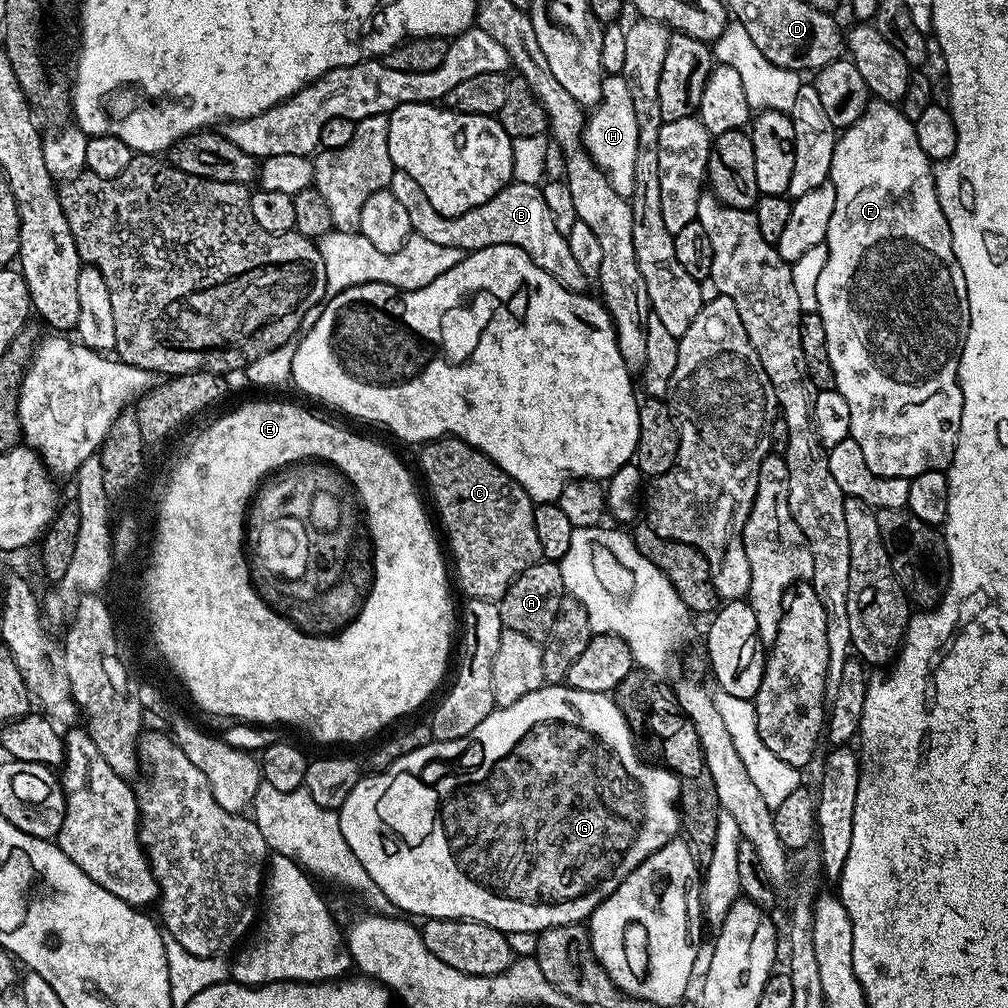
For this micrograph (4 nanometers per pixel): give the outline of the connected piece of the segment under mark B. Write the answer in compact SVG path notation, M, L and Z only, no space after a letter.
M396 170L392 174L390 191L402 206L406 206L406 214L410 214L413 233L422 238L430 238L430 242L438 242L438 246L454 246L464 253L477 252L486 246L518 246L546 274L550 274L562 286L572 291L583 293L589 277L578 270L578 262L574 262L574 254L570 254L567 236L558 232L554 218L547 209L541 189L534 184L517 184L509 182L494 198L482 202L482 206L474 206L474 210L466 210L466 214L443 216L430 206L426 194L422 194L422 186L410 178L410 174Z

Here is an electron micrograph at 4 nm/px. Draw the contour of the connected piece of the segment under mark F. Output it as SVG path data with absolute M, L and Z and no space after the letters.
M873 99L862 118L858 118L858 122L854 122L837 135L828 179L834 186L834 214L830 214L830 226L824 235L828 253L826 266L822 266L822 274L818 274L816 311L820 313L822 326L826 326L830 366L836 375L835 391L840 392L842 398L846 398L846 406L850 406L850 438L858 442L862 458L866 458L866 466L870 466L870 470L879 476L911 478L923 472L947 469L954 458L962 422L964 399L960 389L960 351L970 326L970 306L966 294L966 278L954 254L948 219L946 214L942 214L938 202L933 161L929 160L926 154L922 154L922 146L918 146L915 123L907 120L897 105Z

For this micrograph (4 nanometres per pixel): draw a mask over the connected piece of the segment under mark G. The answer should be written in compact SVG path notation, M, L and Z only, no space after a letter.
M567 683L550 684L526 694L526 698L514 702L514 706L493 708L490 715L482 718L482 722L478 722L478 726L474 726L474 730L466 734L466 738L437 740L398 758L398 762L394 762L382 772L365 775L354 786L354 790L350 790L350 798L346 798L346 802L338 810L342 836L346 838L354 858L362 862L366 874L370 874L382 894L386 894L393 909L409 917L477 920L505 934L539 934L554 926L579 924L587 921L592 911L607 896L614 894L614 890L618 890L624 879L641 862L650 858L650 854L666 846L666 842L677 839L682 828L678 807L682 787L680 777L663 766L647 764L646 761L640 760L635 743L637 744L637 741L634 739L632 728L611 695L574 690L569 688Z

